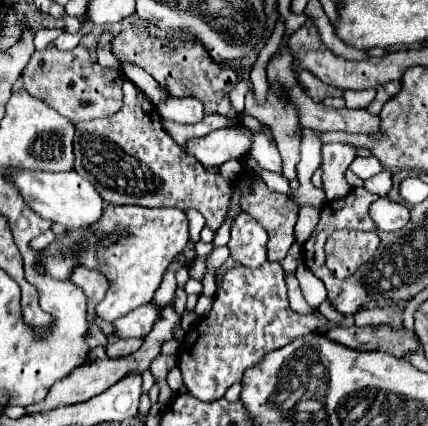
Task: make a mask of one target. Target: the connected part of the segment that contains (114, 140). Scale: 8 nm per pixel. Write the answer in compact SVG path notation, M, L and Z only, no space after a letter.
M123 81L125 105L111 119L95 119L75 125L75 171L83 175L99 191L105 203L113 205L141 205L141 207L193 207L203 213L207 227L219 229L225 219L231 201L231 185L217 175L205 171L205 167L191 155L187 155L181 145L177 145L161 125L161 115L155 105L133 85Z

